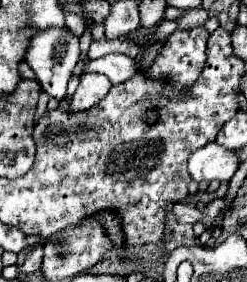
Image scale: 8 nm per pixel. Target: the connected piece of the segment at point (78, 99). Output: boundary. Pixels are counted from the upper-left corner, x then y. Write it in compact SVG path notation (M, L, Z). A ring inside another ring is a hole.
M83 74L71 98L71 110L87 110L89 106L97 104L109 92L111 86L113 84L103 74Z

